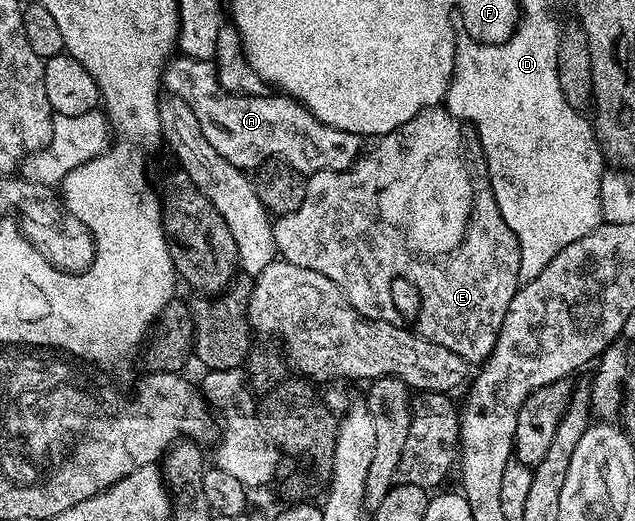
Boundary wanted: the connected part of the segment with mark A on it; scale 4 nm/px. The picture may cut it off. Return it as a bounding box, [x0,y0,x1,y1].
[163,55,364,177]

